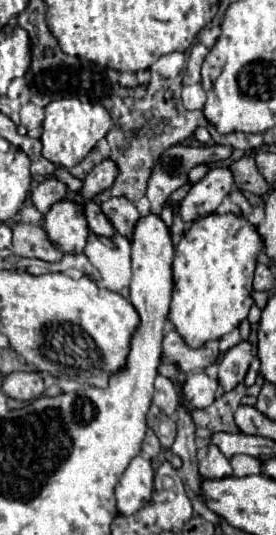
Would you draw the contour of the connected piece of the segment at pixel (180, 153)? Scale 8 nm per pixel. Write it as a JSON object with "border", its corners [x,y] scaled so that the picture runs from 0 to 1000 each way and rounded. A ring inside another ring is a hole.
{"border":[[[620,273],[591,284],[576,307],[554,314],[533,348],[533,370],[547,378],[547,400],[583,400],[583,389],[612,366],[678,340],[678,325],[714,307],[801,303],[844,288],[837,273]]]}

